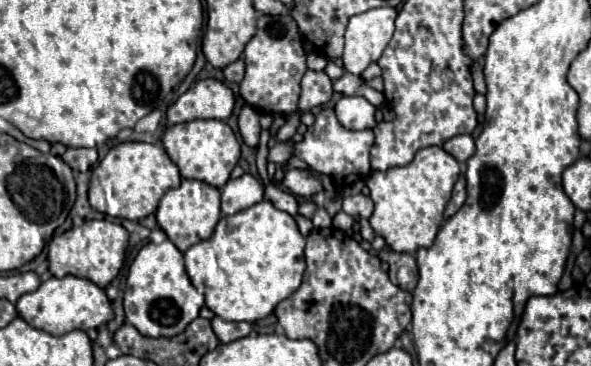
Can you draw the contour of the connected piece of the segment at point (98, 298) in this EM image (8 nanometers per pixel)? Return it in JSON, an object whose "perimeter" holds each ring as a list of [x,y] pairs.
{"perimeter":[[[66,275],[62,279],[50,277],[50,279],[42,281],[42,285],[34,293],[26,293],[18,299],[16,309],[18,309],[18,315],[28,325],[42,329],[50,335],[64,335],[74,329],[88,331],[90,327],[100,327],[100,325],[112,321],[112,317],[114,317],[112,303],[106,297],[104,289],[94,285],[90,279],[82,279],[82,277],[74,277],[74,275]]]}

